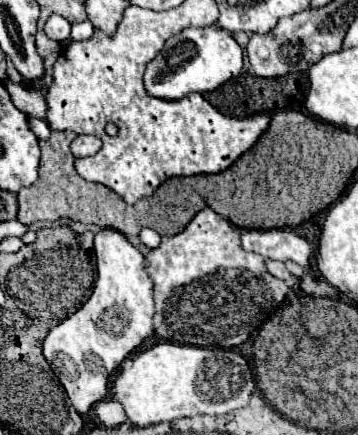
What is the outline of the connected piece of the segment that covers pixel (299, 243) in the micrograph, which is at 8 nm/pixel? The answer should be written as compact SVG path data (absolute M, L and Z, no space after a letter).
M288 228L242 230L242 246L270 260L282 260L282 262L292 260L302 268L310 266L310 258L314 254L310 240L294 234Z

